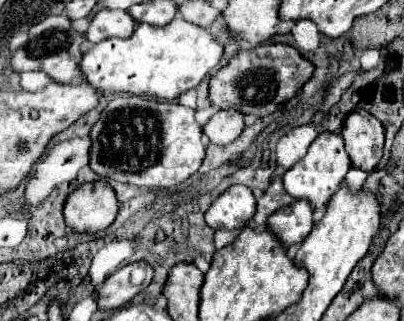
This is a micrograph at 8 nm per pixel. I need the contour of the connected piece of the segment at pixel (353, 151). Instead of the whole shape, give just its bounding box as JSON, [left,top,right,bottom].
[342,110,384,172]

